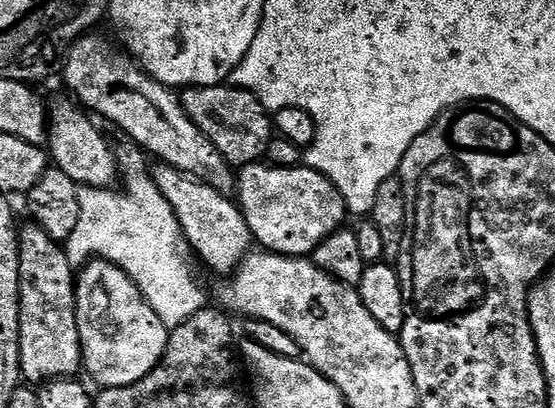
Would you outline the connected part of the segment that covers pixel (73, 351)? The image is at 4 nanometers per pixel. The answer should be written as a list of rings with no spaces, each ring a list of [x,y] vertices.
[[[37,225],[30,226],[24,226],[19,232],[19,248],[21,249],[21,369],[23,370],[24,380],[28,384],[46,385],[55,382],[57,379],[75,379],[78,376],[78,371],[82,372],[84,370],[81,337],[77,329],[77,297],[75,296],[77,268],[69,261],[67,248],[60,240],[49,237],[49,233],[45,233],[45,229],[41,229]]]

